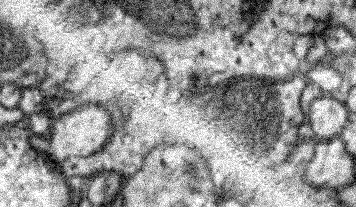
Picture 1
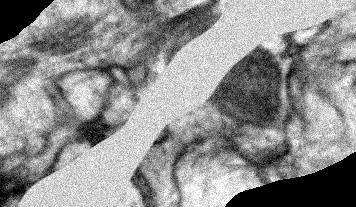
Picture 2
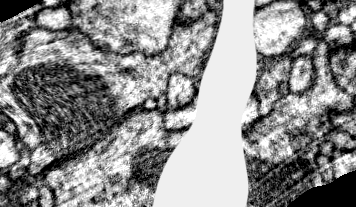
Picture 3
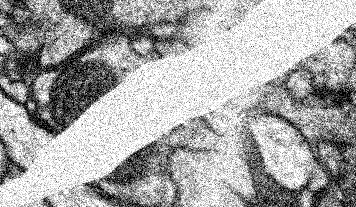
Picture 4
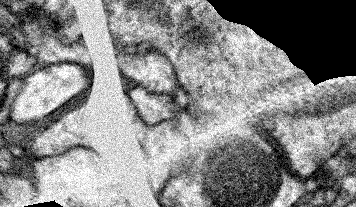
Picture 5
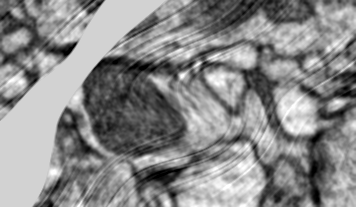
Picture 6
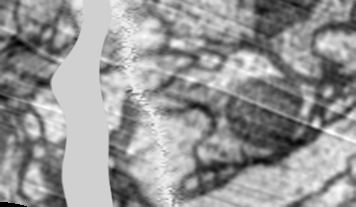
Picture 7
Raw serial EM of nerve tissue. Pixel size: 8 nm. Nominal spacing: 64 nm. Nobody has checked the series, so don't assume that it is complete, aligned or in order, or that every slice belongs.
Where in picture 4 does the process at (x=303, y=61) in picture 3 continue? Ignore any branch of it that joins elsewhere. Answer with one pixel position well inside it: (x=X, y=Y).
(x=299, y=85)

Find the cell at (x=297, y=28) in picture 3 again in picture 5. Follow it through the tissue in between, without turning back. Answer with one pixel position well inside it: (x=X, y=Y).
(x=45, y=92)

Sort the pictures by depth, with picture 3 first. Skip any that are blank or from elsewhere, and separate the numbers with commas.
3, 1, 6, 2, 5, 4, 7

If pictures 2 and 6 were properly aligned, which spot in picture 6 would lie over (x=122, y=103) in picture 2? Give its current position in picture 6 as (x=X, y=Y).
(x=215, y=79)

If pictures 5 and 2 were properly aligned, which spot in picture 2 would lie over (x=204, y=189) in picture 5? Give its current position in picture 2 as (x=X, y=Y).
(x=256, y=124)

